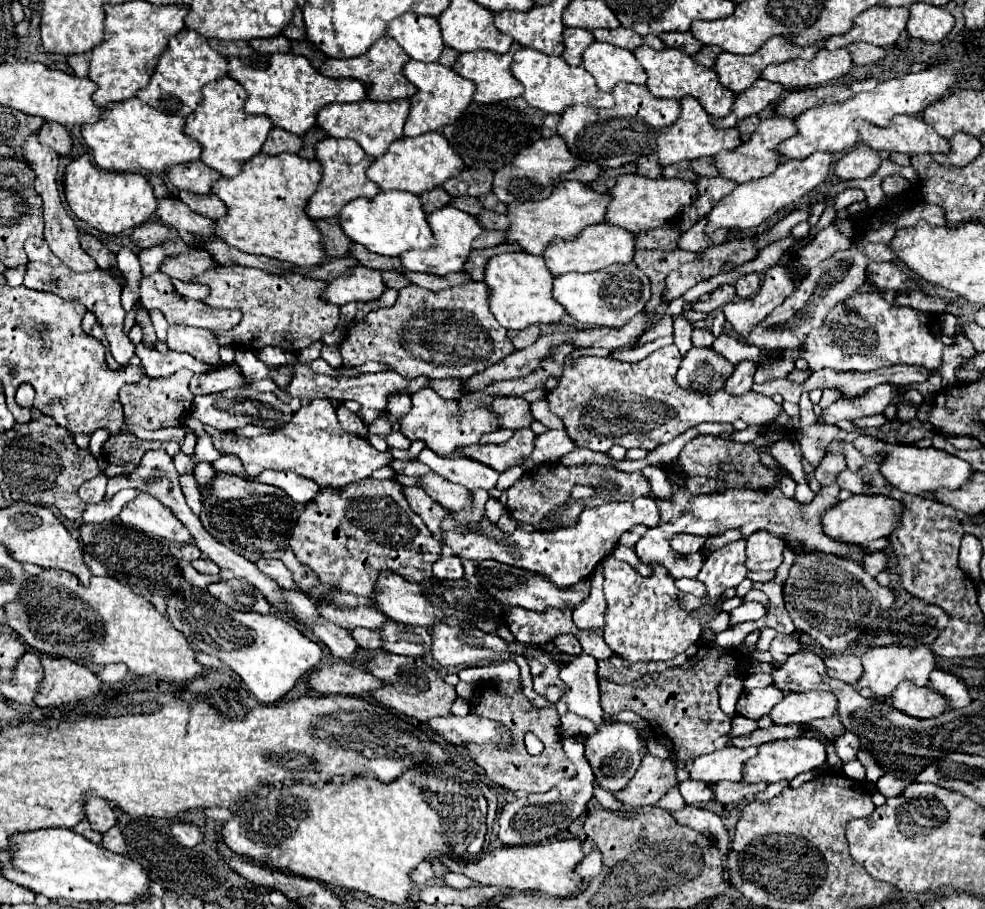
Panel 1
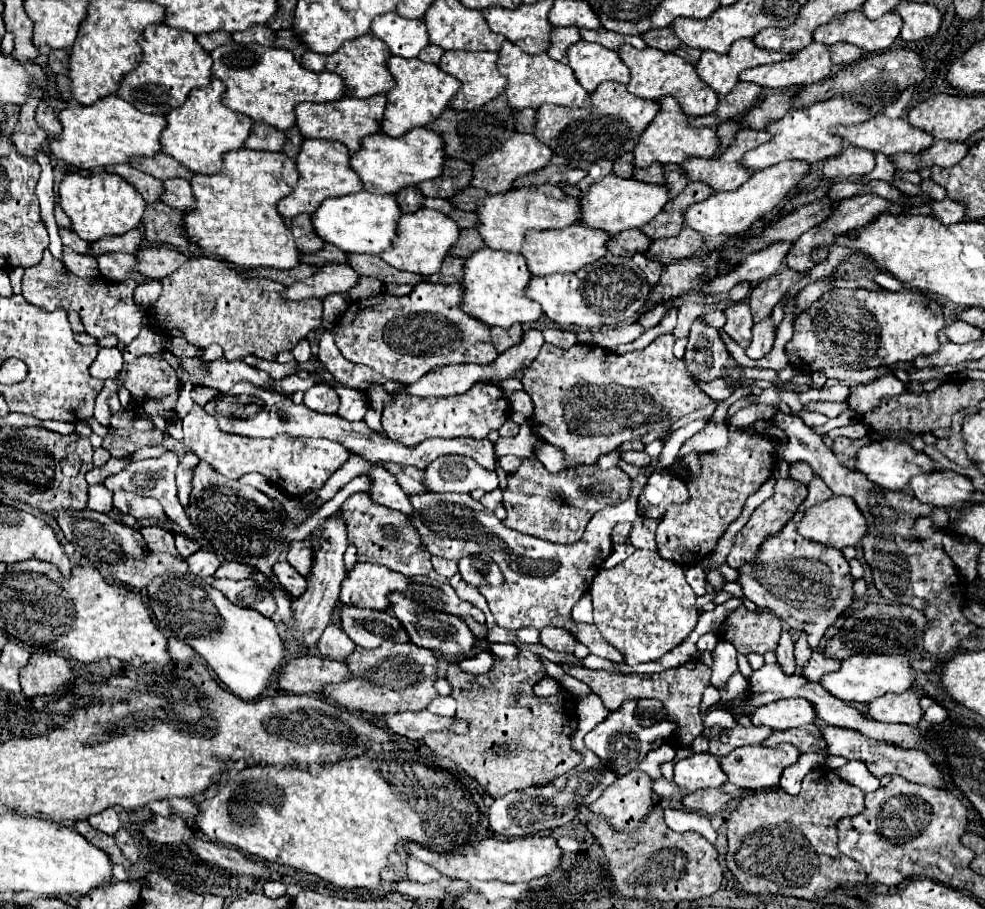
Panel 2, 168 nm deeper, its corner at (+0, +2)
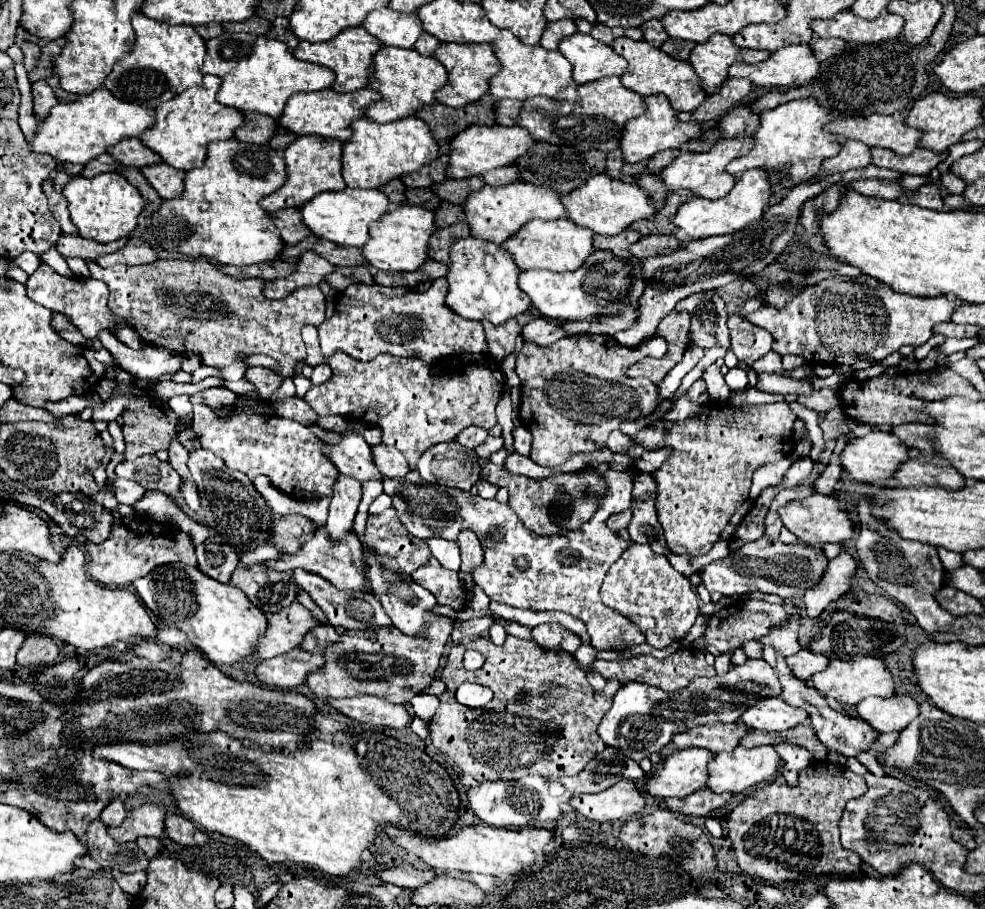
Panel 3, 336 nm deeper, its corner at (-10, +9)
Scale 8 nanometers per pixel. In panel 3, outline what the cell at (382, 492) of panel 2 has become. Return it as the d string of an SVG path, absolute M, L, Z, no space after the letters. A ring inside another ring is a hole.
M355 431L341 433L341 441L331 445L327 441L321 441L321 451L327 455L327 459L339 469L343 475L351 475L359 479L359 483L369 479L381 479L377 467L371 463L371 447L363 439L363 435Z

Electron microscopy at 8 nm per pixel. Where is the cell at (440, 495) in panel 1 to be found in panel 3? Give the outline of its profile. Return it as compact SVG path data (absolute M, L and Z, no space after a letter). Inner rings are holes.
M377 443L371 447L371 455L373 455L373 463L377 465L383 477L403 477L409 471L407 461L399 451L395 451L395 447Z

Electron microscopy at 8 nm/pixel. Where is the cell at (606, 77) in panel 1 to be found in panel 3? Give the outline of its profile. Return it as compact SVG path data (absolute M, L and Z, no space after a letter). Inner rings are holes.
M581 33L561 39L559 53L573 65L573 81L579 85L607 75L619 77L627 69L627 61L621 55L615 55L609 45L603 45L597 39Z

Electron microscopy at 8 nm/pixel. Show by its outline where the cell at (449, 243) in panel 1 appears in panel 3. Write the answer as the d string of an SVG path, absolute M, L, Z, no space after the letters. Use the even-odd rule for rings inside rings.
M401 205L395 211L387 211L375 225L369 227L369 241L361 247L361 257L377 271L415 271L427 261L429 237L435 231L433 215L433 211L419 205Z

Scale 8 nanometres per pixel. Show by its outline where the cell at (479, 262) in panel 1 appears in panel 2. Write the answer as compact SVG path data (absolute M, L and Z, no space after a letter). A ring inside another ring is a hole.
M451 256L449 260L443 262L443 270L441 272L437 272L435 276L429 276L425 280L429 280L429 282L445 282L445 284L463 282L463 268L465 268L465 258Z

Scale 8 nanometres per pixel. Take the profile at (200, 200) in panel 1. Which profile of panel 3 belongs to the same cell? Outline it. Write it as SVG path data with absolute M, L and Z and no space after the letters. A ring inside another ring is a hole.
M153 163L143 167L141 173L163 199L171 199L183 193L183 175L185 175L183 171L175 171L173 167L167 167L165 163Z

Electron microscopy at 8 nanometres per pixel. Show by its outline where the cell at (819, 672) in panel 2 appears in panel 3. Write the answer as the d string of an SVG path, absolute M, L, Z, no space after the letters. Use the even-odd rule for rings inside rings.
M801 649L799 653L795 655L789 655L785 659L787 667L791 669L791 673L797 677L797 679L809 679L811 675L815 675L817 671L823 671L823 667L827 667L829 659L823 659L821 655L815 655L807 649Z

